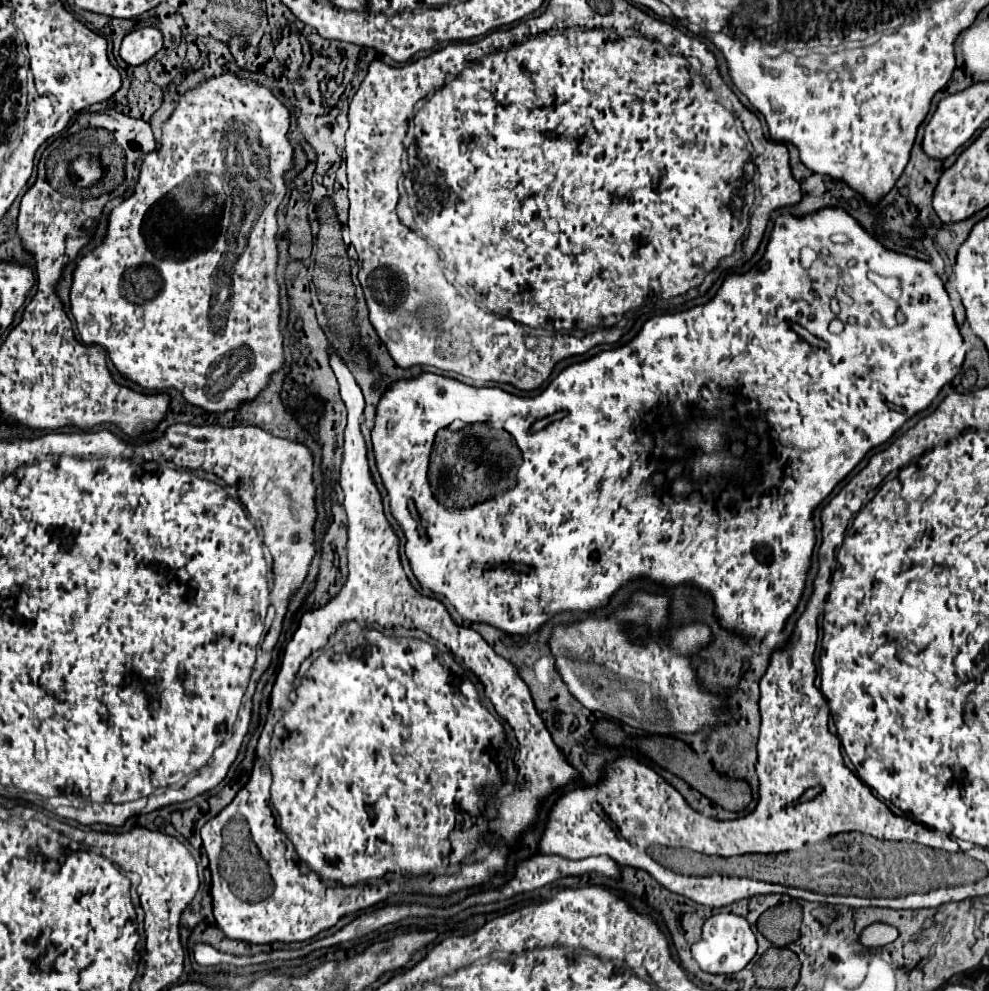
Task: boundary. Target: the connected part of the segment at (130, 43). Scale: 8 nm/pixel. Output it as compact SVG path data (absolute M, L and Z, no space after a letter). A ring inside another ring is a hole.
M143 27L125 35L121 45L121 57L129 65L141 65L149 61L163 47L163 35L157 27Z

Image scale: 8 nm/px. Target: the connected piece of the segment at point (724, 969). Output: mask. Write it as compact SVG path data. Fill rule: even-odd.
M717 913L713 917L709 917L703 925L703 937L699 943L695 943L691 947L691 955L693 959L699 963L699 967L705 971L705 973L737 973L741 971L757 953L757 939L755 939L755 933L751 931L749 923L745 917L737 917L735 913Z

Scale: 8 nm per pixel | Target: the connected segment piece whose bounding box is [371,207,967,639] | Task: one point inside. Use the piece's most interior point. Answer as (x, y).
(584, 520)

